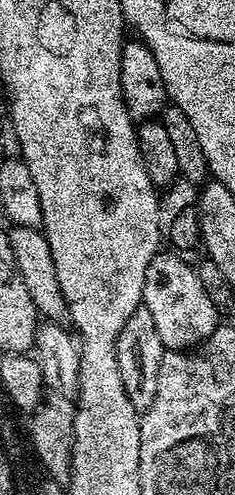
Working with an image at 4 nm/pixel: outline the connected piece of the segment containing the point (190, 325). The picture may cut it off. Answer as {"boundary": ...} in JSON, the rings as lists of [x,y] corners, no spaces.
{"boundary":[[[169,250],[158,251],[157,256],[147,266],[145,285],[141,295],[143,307],[151,310],[151,318],[155,321],[155,335],[160,347],[165,350],[192,350],[202,344],[211,333],[219,327],[219,309],[213,305],[207,290],[203,290],[203,282],[199,282],[197,268],[189,265],[188,259]]]}

